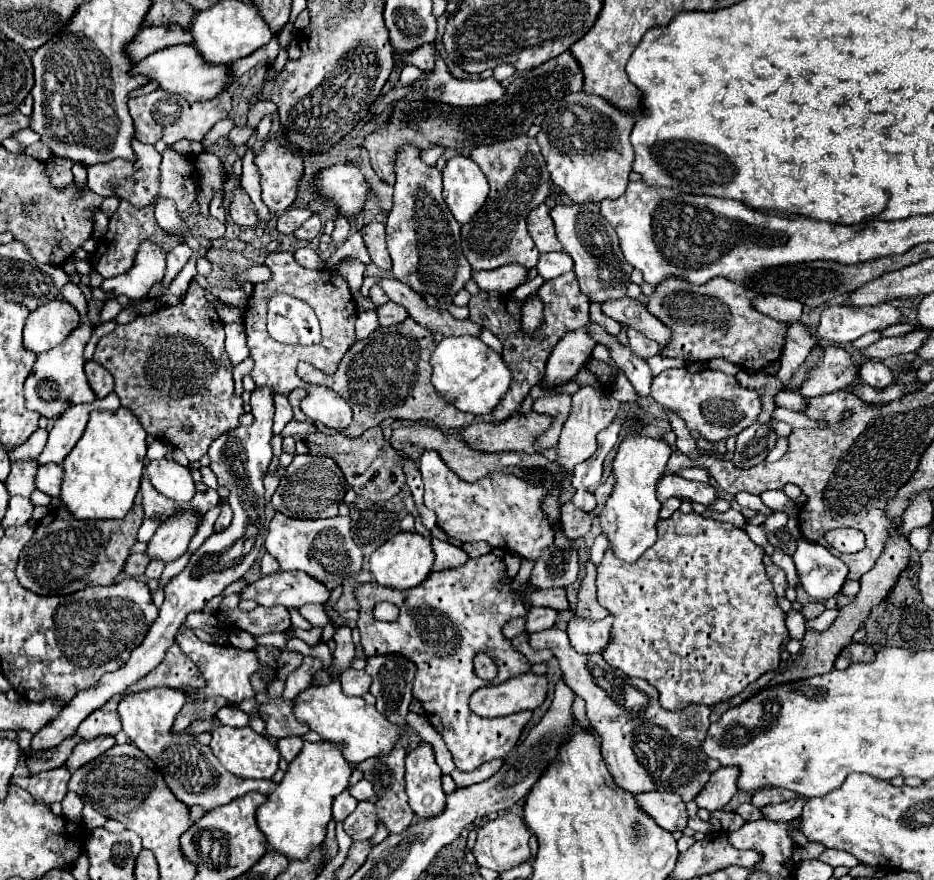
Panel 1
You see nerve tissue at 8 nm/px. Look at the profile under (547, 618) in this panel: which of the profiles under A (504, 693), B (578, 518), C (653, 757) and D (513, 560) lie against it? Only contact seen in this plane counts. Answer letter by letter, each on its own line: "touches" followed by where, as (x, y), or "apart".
A: apart
B: apart
C: touches (541, 630)
D: apart

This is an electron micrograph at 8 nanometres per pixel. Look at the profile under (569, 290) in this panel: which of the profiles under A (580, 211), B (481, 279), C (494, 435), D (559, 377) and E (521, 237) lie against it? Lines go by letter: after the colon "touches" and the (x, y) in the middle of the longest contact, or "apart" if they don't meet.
A: touches (579, 287)
B: touches (495, 291)
C: touches (507, 418)
D: touches (554, 347)
E: apart

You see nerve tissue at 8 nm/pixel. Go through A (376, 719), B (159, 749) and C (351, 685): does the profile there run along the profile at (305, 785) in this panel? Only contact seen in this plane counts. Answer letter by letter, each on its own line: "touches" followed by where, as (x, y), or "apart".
A: touches (339, 749)
B: touches (274, 791)
C: apart

